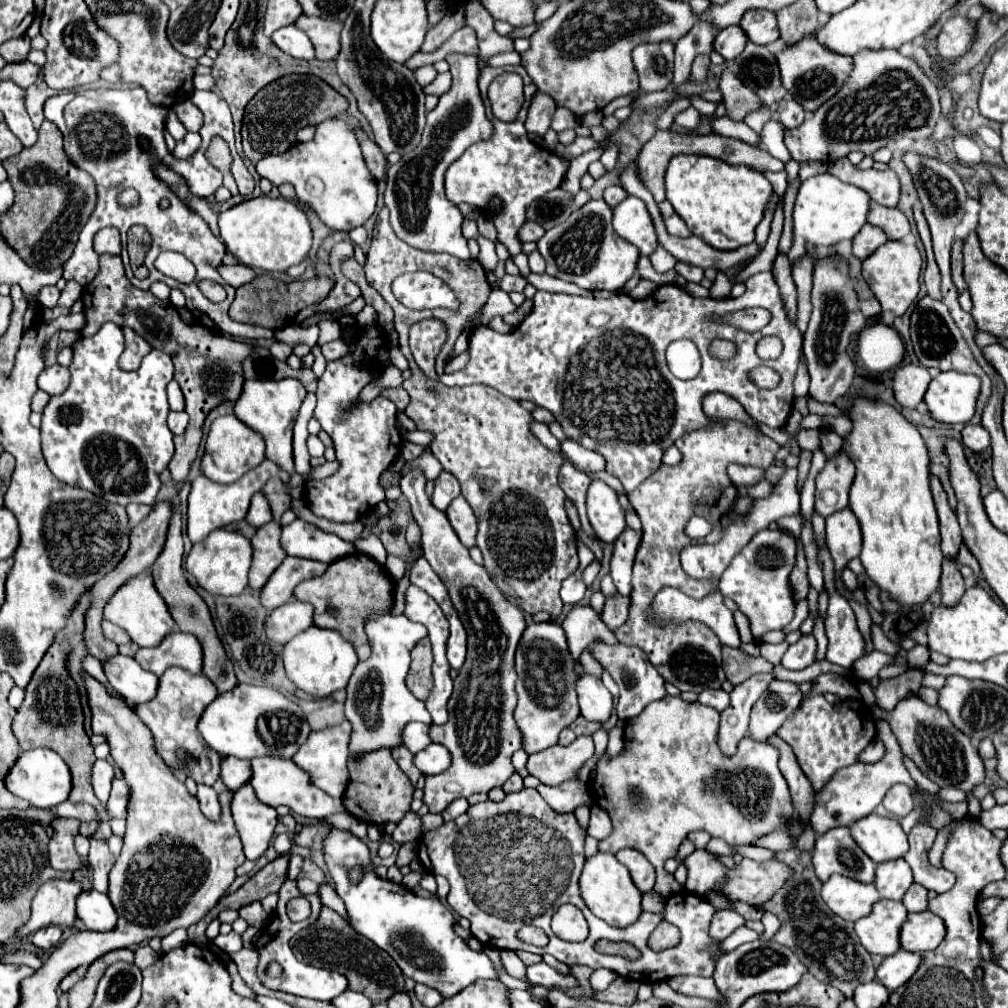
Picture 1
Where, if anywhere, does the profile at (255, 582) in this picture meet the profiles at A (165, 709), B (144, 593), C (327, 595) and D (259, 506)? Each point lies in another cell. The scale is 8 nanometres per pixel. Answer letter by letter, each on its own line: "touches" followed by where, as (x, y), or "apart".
A: apart
B: apart
C: apart
D: touches (264, 523)

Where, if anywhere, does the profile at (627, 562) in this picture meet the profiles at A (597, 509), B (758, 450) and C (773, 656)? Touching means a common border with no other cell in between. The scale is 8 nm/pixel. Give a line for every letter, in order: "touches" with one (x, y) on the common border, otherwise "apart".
A: touches (620, 534)
B: touches (634, 564)
C: apart

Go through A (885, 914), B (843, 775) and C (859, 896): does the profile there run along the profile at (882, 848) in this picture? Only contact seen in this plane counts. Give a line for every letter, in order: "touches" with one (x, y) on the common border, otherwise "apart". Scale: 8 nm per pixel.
A: apart
B: touches (860, 818)
C: apart

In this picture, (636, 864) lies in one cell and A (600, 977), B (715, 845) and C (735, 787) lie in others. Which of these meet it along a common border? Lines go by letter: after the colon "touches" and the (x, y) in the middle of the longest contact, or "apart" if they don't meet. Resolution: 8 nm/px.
A: apart
B: apart
C: touches (646, 859)

